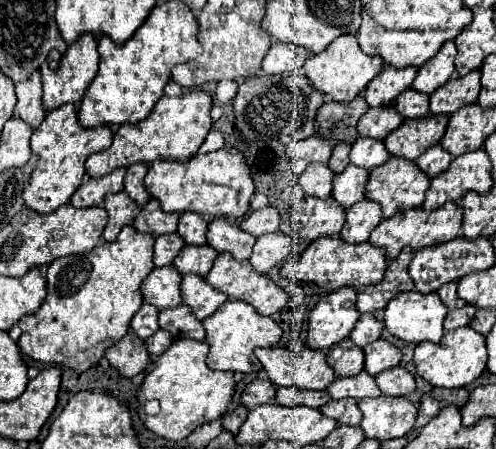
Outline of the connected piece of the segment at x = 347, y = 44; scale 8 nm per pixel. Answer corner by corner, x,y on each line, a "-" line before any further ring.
344,34
336,38
324,52
312,54
304,64
304,74
318,92
330,96
334,102
352,102
362,90
366,90
366,86
380,74
382,68
384,62
380,62
380,58
368,56
360,50
354,34

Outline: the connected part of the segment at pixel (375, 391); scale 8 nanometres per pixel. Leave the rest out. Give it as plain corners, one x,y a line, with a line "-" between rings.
360,372
356,376
348,376
348,378
336,378
326,388
326,392
330,394
332,400
342,400
342,398
362,400
362,398
376,398
382,394
374,382
374,376
368,376
366,372

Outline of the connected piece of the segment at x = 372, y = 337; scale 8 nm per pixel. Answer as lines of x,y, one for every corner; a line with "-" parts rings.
362,314
360,320
356,322
356,326
354,326
352,332
350,332
350,340
352,340
356,346
364,348
366,344
376,342
376,340
380,338
382,328
384,328
382,322
376,320
374,314

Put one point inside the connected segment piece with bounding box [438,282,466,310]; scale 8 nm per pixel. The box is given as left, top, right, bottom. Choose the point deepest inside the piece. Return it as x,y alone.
447,294

